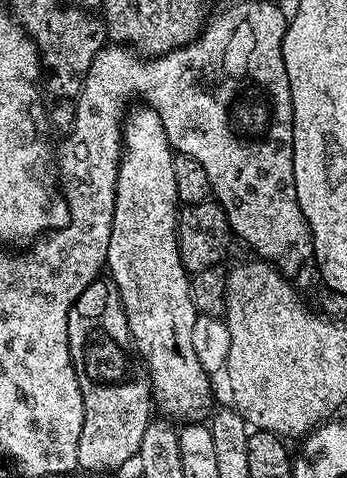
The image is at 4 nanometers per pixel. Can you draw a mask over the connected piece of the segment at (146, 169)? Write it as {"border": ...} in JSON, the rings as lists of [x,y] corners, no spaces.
{"border":[[[138,107],[126,113],[121,125],[123,143],[119,154],[106,271],[110,279],[115,281],[121,294],[131,337],[135,340],[138,355],[150,375],[154,407],[158,411],[160,408],[163,411],[160,413],[172,421],[195,422],[202,417],[199,415],[203,411],[206,413],[212,407],[212,377],[197,362],[197,354],[193,351],[193,322],[197,313],[191,297],[191,276],[181,262],[177,246],[180,205],[177,198],[177,182],[173,179],[175,156],[165,134],[165,126],[161,126],[161,118],[151,108]]]}

